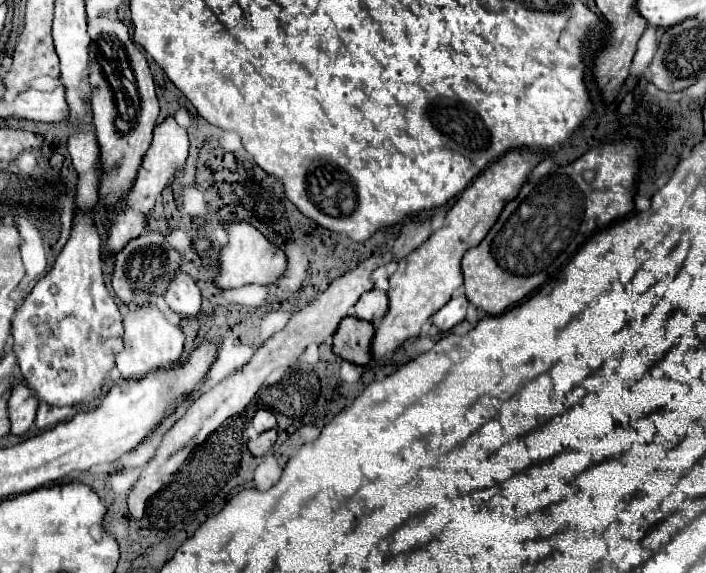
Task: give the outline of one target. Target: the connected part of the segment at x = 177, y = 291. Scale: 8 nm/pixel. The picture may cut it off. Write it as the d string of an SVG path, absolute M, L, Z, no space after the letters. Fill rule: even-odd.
M179 272L163 298L181 316L197 316L201 312L201 292L189 274Z

